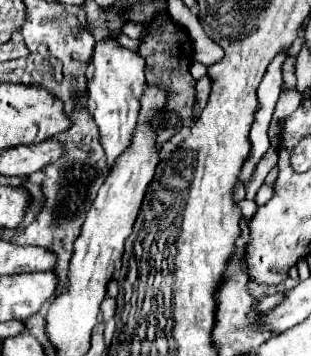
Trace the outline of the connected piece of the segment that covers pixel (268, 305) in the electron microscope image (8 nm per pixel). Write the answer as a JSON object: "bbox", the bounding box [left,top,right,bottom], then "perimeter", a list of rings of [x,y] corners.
{"bbox":[256,292,284,312],"perimeter":[[[281,292],[275,295],[266,296],[264,298],[258,299],[256,308],[262,312],[269,311],[273,309],[275,305],[281,303],[281,301],[283,300],[283,295],[284,293]]]}

